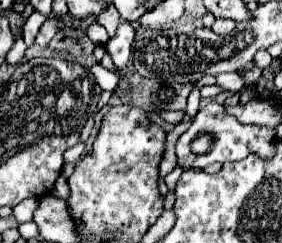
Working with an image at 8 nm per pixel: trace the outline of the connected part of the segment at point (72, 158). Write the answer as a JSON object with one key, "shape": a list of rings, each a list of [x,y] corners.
{"shape":[[[81,141],[81,143],[77,143],[75,147],[71,147],[71,149],[67,149],[67,151],[65,151],[65,163],[77,165],[77,163],[81,161],[83,153],[85,153],[85,141]]]}

